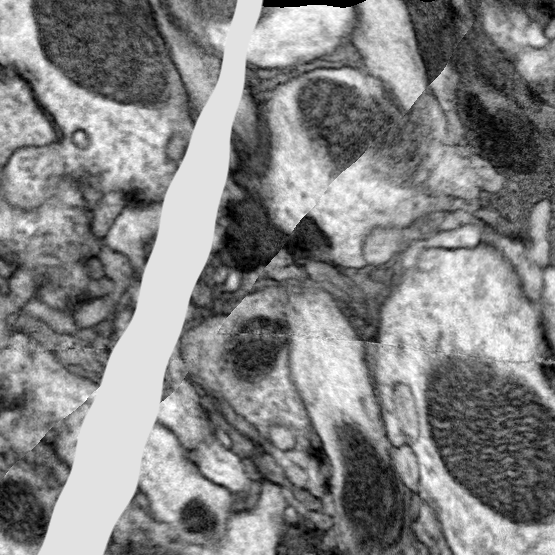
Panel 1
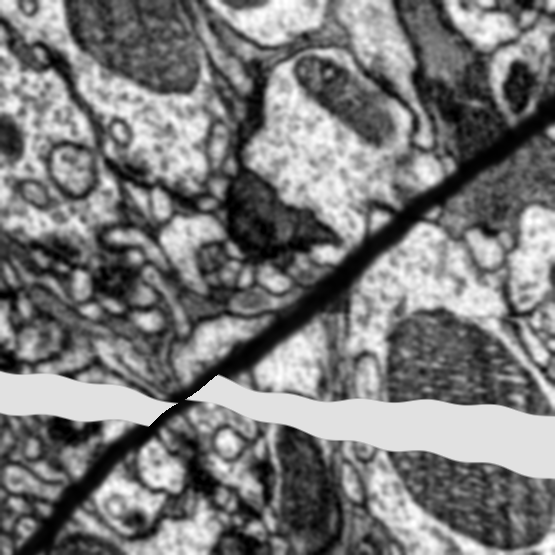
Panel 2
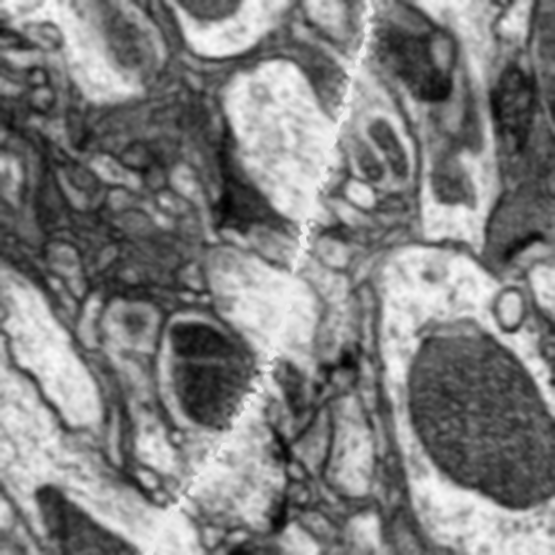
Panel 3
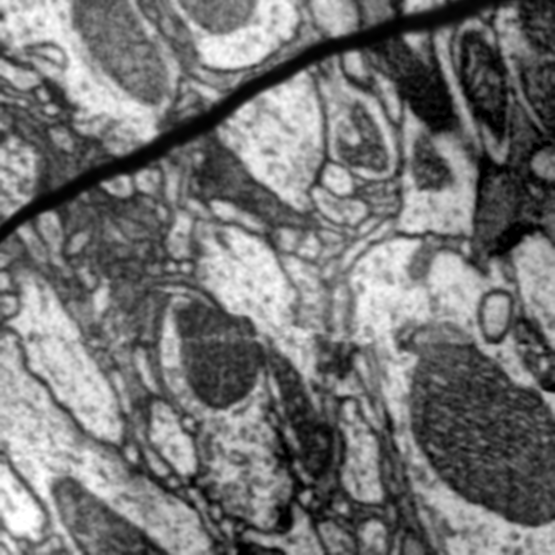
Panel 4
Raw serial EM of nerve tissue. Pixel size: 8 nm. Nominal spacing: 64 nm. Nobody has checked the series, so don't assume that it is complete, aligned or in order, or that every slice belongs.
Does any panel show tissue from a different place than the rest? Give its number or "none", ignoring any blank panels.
none

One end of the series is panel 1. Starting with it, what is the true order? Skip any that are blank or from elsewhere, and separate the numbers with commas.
1, 2, 4, 3

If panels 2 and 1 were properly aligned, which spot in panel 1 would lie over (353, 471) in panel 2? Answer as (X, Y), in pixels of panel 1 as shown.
(402, 456)

